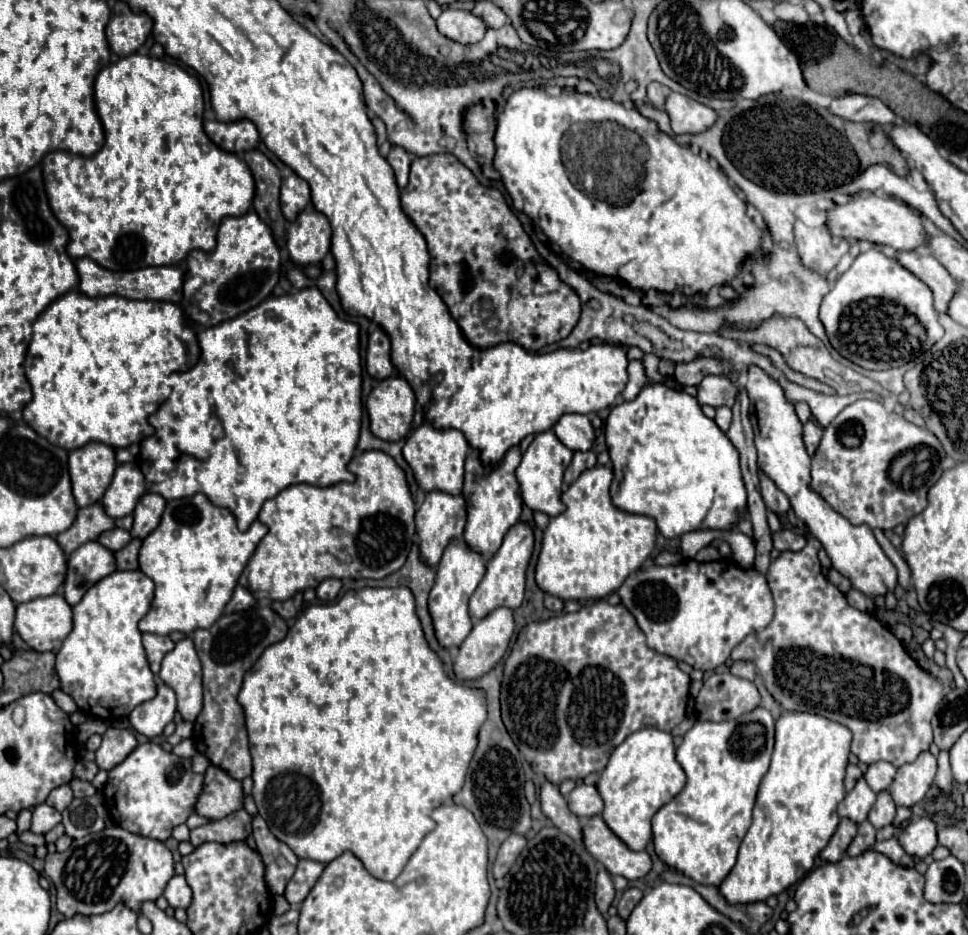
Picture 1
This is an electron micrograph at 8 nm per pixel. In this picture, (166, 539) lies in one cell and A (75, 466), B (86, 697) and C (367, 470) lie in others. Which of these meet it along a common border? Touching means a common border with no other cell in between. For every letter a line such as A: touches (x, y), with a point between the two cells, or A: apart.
A: apart
B: touches (152, 599)
C: touches (256, 547)

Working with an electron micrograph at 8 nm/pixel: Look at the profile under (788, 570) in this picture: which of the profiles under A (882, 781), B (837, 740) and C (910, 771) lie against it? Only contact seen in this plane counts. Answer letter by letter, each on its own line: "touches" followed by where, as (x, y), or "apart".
A: touches (882, 760)
B: touches (826, 718)
C: touches (913, 760)

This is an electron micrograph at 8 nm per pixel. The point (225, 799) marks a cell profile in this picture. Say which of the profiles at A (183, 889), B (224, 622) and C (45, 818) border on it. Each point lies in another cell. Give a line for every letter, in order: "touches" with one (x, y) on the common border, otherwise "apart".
A: apart
B: touches (226, 771)
C: apart

